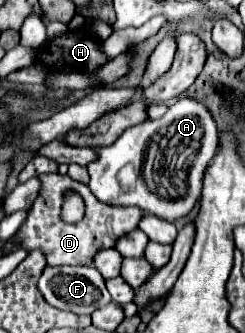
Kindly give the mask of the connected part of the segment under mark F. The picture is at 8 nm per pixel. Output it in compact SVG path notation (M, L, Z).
M47 265L37 281L37 289L41 291L41 295L45 297L45 301L61 311L71 311L75 315L91 315L95 309L105 307L111 303L111 295L105 287L105 279L101 277L101 273L89 265L89 267L71 267L71 265L59 265L59 267L51 267Z

